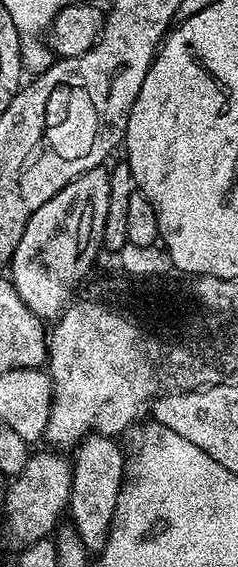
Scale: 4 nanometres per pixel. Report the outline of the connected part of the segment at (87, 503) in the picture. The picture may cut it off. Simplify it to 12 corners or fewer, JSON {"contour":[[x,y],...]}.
{"contour":[[95,431],[75,446],[71,524],[89,551],[108,538],[126,453]]}

